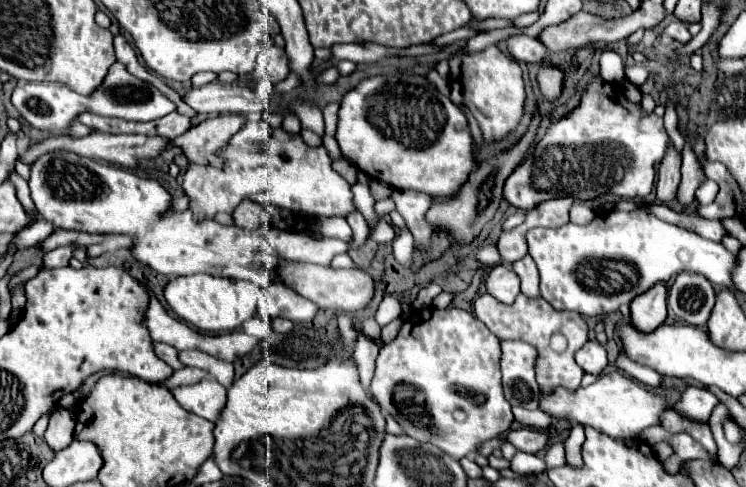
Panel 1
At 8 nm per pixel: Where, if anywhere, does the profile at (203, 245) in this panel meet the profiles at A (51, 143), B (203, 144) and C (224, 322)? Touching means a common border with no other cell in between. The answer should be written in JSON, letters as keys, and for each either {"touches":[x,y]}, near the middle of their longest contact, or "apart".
{"A":{"touches":[83,156]},"B":"apart","C":{"touches":[216,276]}}

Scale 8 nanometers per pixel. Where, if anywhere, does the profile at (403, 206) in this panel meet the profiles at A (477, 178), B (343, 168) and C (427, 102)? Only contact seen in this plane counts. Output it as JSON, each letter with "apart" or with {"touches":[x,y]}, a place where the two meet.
{"A":{"touches":[425,215]},"B":"apart","C":{"touches":[414,190]}}

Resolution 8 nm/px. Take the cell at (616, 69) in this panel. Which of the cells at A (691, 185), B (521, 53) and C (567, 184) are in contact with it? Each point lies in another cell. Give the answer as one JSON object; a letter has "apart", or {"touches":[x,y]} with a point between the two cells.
{"A":"apart","B":"apart","C":{"touches":[606,81]}}

